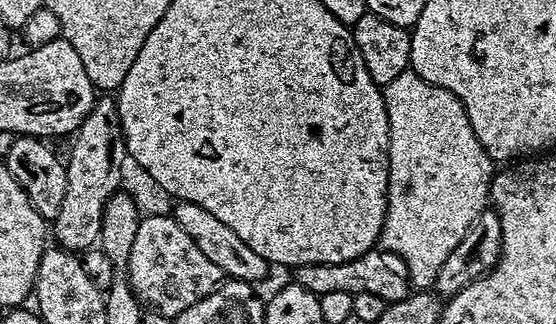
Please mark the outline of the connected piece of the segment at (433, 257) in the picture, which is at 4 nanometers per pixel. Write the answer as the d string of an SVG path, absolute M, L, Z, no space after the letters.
M409 71L390 79L382 92L388 116L388 210L378 245L399 255L406 263L411 284L417 290L428 291L442 263L467 235L481 211L489 208L494 162L478 143L462 103L450 91L426 83L426 79Z

